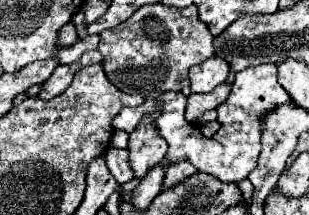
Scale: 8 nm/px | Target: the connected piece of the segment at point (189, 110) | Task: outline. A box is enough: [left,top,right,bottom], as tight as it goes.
[185,82,231,126]

